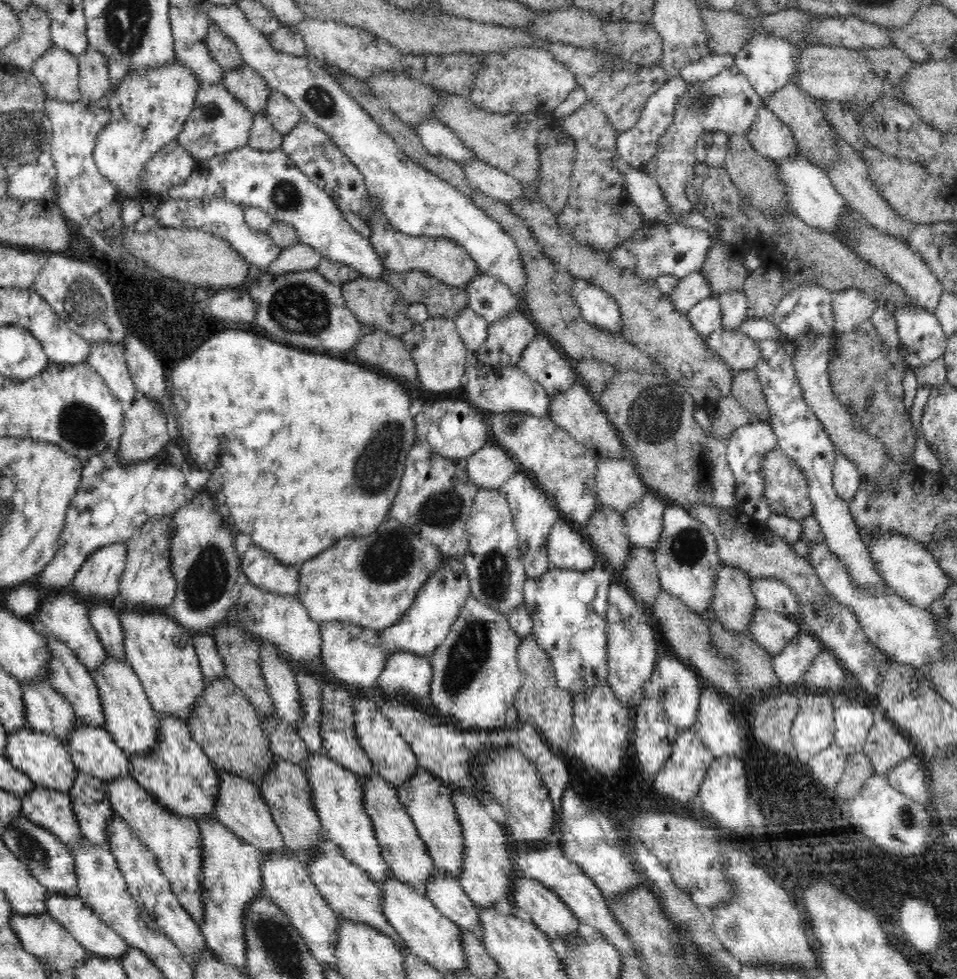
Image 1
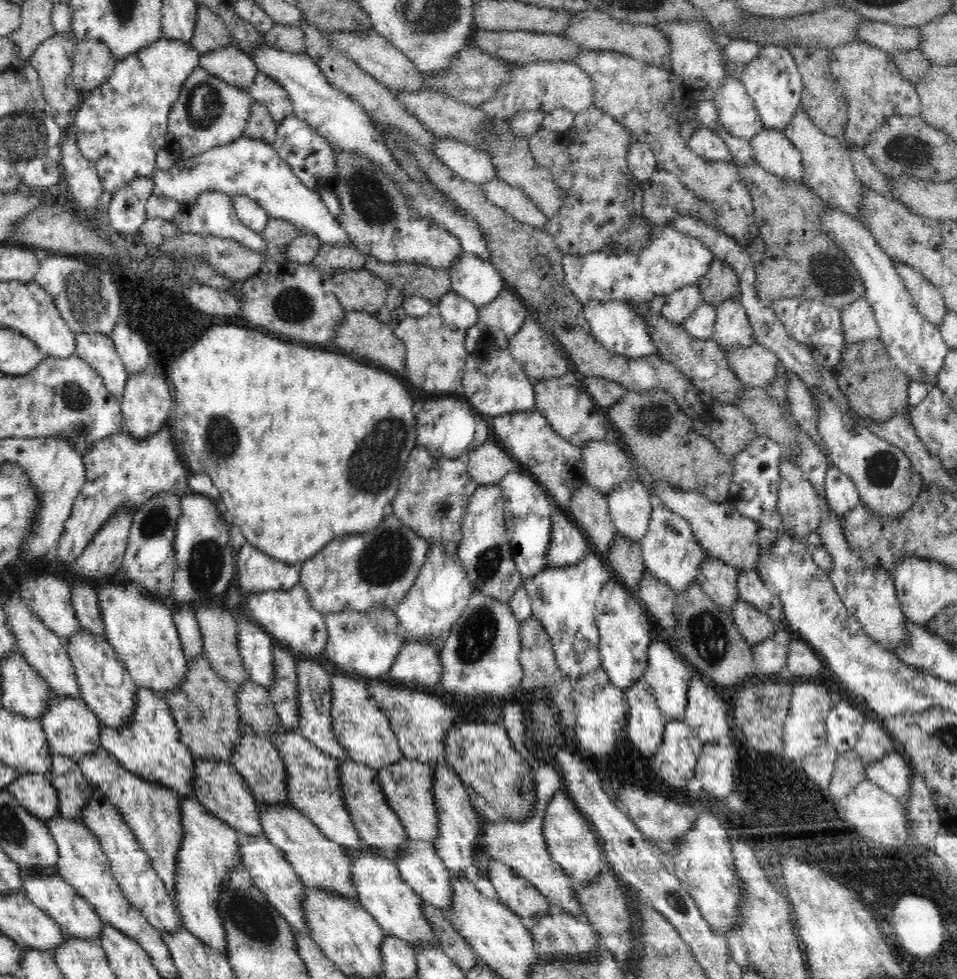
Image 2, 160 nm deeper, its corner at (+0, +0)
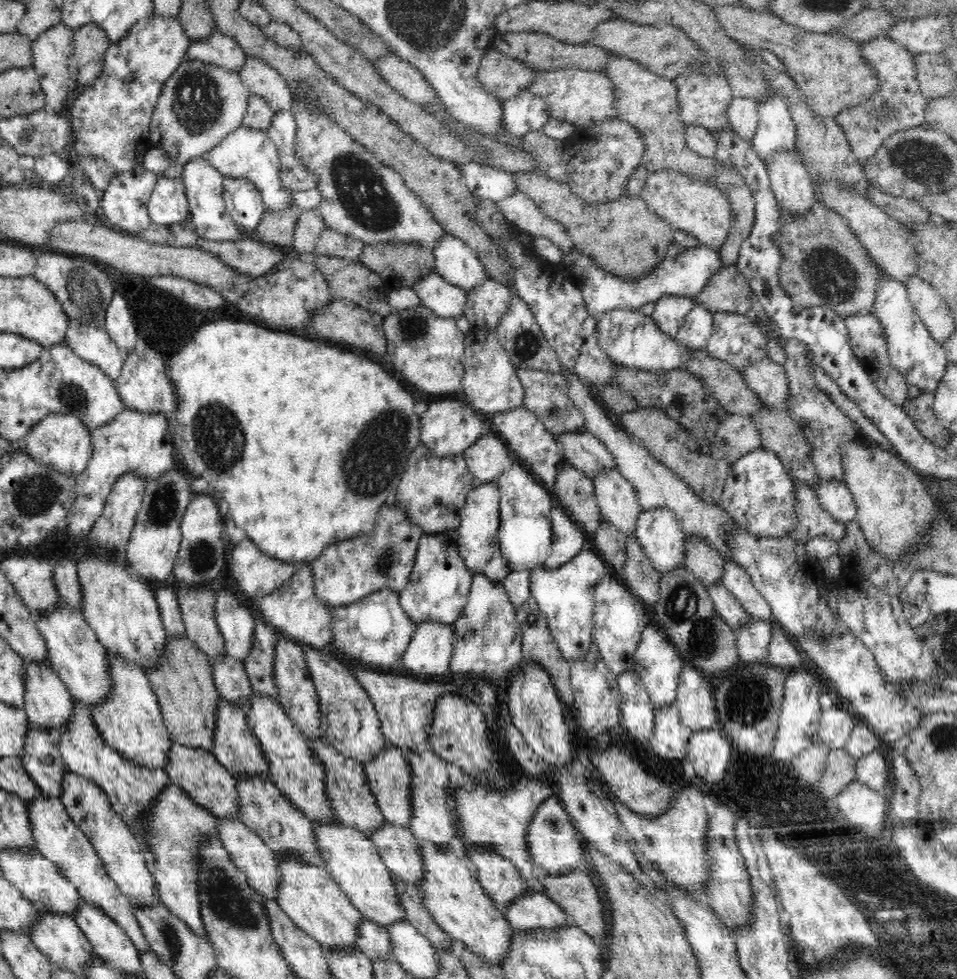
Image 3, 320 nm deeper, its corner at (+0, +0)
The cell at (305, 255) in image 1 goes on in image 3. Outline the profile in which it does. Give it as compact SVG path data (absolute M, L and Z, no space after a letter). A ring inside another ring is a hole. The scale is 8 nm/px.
M304 209L301 211L293 236L294 250L301 252L304 258L313 255L324 229L325 222L319 209Z

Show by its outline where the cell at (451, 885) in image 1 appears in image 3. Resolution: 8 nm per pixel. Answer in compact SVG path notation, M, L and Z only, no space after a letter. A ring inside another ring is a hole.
M384 823L372 834L372 842L391 874L397 880L419 888L423 881L422 849L409 830L394 823Z

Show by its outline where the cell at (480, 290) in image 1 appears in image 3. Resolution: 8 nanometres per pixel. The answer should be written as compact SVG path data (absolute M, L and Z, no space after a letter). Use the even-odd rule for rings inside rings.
M445 232L433 248L435 270L449 284L470 292L490 280L475 252L463 240Z

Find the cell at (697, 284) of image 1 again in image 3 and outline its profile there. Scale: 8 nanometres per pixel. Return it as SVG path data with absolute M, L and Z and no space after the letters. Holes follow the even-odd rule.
M672 295L660 298L655 306L651 318L656 322L660 331L676 339L686 316L695 308L696 302L692 297Z

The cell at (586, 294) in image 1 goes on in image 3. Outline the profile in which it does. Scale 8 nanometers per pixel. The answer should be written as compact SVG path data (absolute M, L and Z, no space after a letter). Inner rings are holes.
M616 308L597 318L596 338L599 346L616 366L639 368L648 372L670 372L682 369L689 350L676 339L664 334L651 316L640 310Z

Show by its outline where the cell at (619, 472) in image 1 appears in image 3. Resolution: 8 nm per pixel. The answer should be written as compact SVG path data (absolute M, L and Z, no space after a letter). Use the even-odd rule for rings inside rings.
M587 431L560 434L556 436L556 442L563 448L568 464L588 478L594 478L600 471L616 468L614 457L606 445Z

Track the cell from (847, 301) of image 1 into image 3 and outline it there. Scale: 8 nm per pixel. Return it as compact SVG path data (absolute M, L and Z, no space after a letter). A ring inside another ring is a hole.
M872 313L850 316L845 320L854 357L867 369L876 388L892 403L901 406L907 399L908 384L905 376L891 366L887 337L879 319Z

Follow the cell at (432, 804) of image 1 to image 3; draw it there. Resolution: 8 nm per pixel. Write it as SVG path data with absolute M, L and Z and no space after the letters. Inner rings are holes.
M386 740L385 749L363 764L370 791L376 798L376 803L386 822L408 827L412 818L412 769L408 765L408 758L405 757L404 751Z

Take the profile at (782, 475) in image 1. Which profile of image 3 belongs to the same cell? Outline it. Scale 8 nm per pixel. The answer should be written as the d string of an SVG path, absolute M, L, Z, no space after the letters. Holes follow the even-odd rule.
M795 484L796 489L796 530L790 537L798 544L805 545L816 536L826 536L840 542L846 534L846 525L834 520L829 512L822 510L816 489L807 484Z

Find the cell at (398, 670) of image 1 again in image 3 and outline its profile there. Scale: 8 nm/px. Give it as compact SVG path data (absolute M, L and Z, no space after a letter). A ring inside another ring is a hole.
M422 621L402 656L402 664L416 678L444 674L450 666L456 633L454 625Z

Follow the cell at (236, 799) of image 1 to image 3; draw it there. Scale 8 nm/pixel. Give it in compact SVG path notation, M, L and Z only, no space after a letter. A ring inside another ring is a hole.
M172 743L168 751L168 772L170 783L186 792L199 806L220 819L240 819L240 795L236 787L234 775L216 758L202 747L187 747L182 744Z

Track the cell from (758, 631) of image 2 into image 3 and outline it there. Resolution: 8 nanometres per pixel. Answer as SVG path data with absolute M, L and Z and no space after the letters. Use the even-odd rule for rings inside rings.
M722 584L710 585L707 593L713 600L715 611L734 629L747 623L751 616L744 607L732 596L732 593Z

